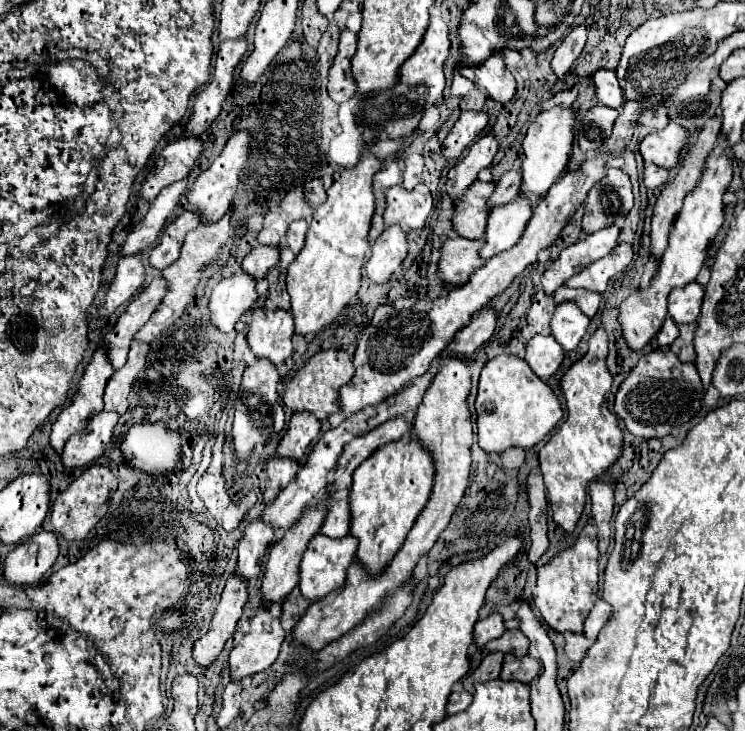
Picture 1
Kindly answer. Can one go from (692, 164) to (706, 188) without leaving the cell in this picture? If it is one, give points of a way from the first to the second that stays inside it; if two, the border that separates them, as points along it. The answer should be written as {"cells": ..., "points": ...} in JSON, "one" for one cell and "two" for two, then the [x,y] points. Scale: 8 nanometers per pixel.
{"cells":"two","points":[[671,230],[678,212],[682,209],[686,194],[689,194],[696,187],[704,171],[706,158],[714,149],[717,139],[721,135]]}

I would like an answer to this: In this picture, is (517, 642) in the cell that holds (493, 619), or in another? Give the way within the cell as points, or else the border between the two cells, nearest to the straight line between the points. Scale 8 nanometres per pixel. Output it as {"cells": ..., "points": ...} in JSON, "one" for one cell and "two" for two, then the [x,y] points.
{"cells":"two","points":[[484,649],[485,645],[488,642],[490,642],[490,640],[495,640],[496,638],[499,638],[507,630]]}

